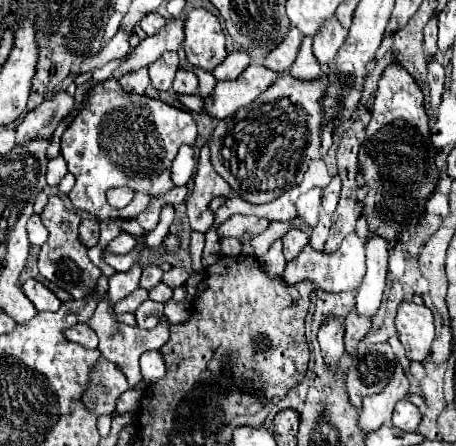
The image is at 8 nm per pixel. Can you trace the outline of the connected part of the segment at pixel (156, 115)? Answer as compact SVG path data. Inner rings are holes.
M103 80L89 92L89 104L85 104L85 112L79 112L73 124L61 136L61 154L69 166L69 172L77 178L73 190L69 192L69 200L79 212L91 214L97 220L133 220L137 218L151 202L151 198L159 198L175 188L171 180L171 164L177 156L181 144L193 144L197 136L197 126L189 112L165 104L163 100L149 98L145 94L125 92L117 80ZM115 186L129 186L135 196L131 204L123 210L115 210L109 206L105 192Z

